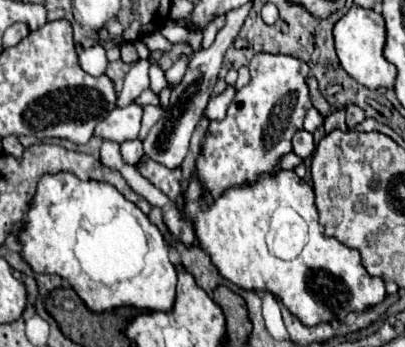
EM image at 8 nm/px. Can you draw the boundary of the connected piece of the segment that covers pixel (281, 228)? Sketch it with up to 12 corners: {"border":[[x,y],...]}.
{"border":[[141,157],[183,197],[219,273],[303,325],[385,297],[357,249],[323,233],[295,173],[213,197],[197,169]]}

